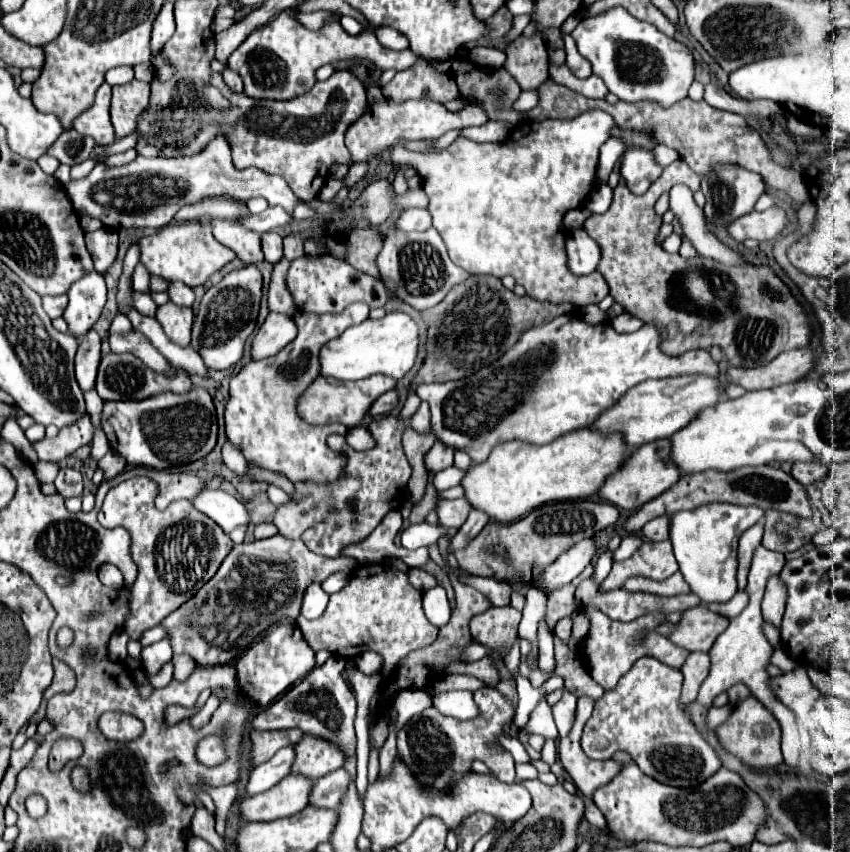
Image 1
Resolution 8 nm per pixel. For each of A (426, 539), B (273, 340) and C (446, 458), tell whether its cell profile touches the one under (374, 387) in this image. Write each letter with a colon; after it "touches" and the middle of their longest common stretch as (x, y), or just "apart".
A: apart
B: apart
C: apart

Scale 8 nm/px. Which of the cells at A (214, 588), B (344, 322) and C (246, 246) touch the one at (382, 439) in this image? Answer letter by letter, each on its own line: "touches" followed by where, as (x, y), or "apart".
A: touches (308, 547)
B: touches (344, 464)
C: apart

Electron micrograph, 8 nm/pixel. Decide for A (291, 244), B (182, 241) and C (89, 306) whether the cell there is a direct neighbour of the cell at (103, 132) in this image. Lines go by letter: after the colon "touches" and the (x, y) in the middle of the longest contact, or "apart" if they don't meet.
A: apart
B: apart
C: apart

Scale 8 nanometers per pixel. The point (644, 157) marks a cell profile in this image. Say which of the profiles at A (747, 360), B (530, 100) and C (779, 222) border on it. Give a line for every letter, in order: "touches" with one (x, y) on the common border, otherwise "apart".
A: touches (647, 189)
B: apart
C: apart

